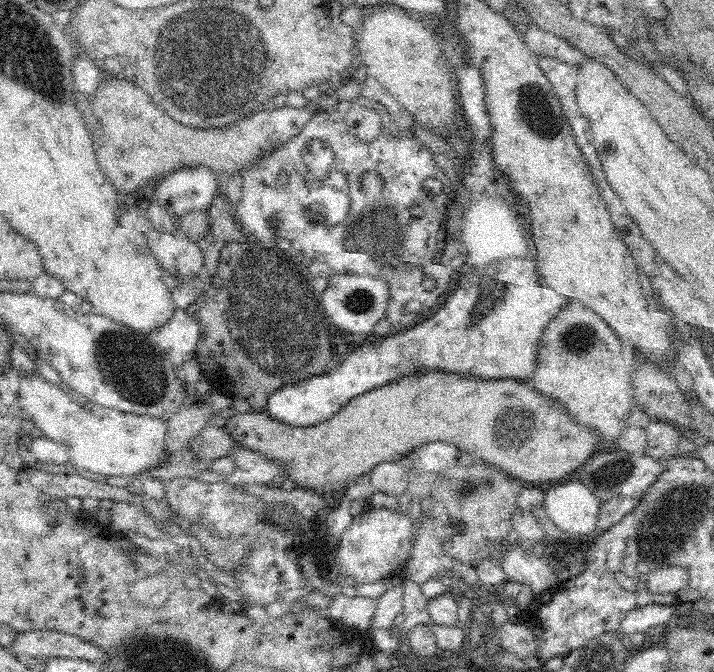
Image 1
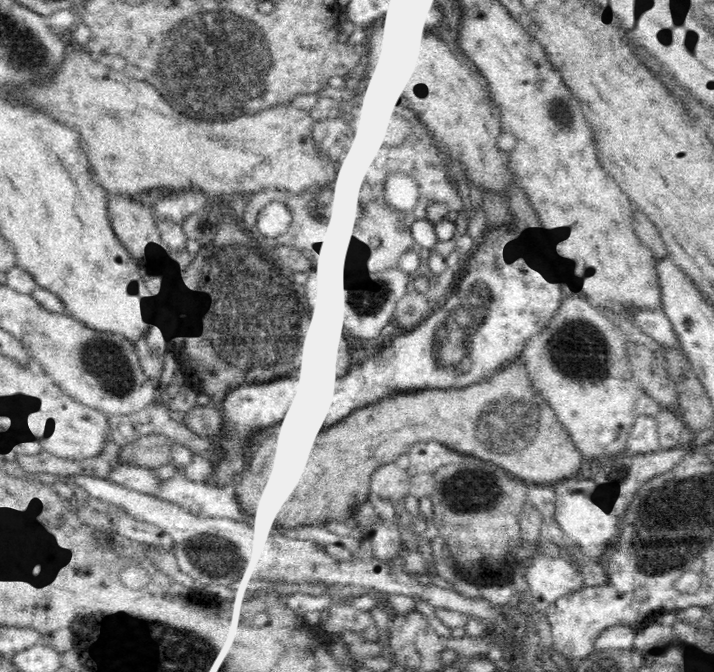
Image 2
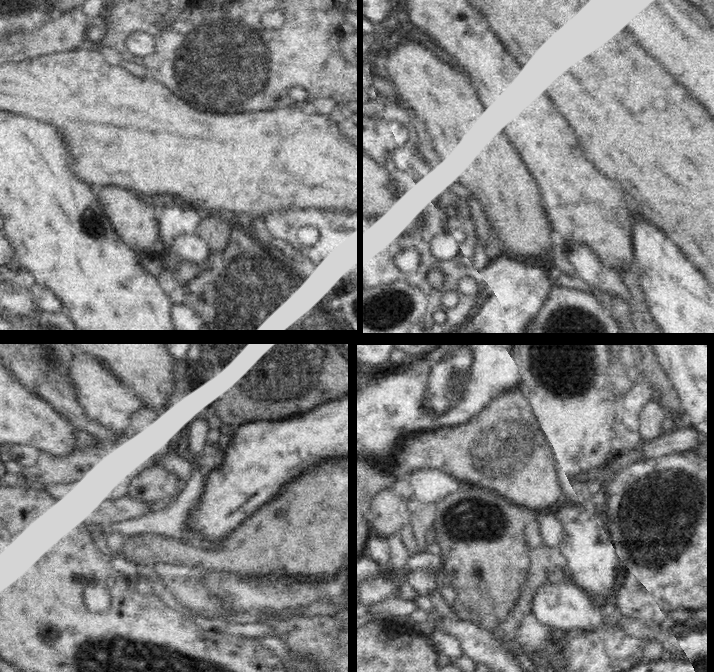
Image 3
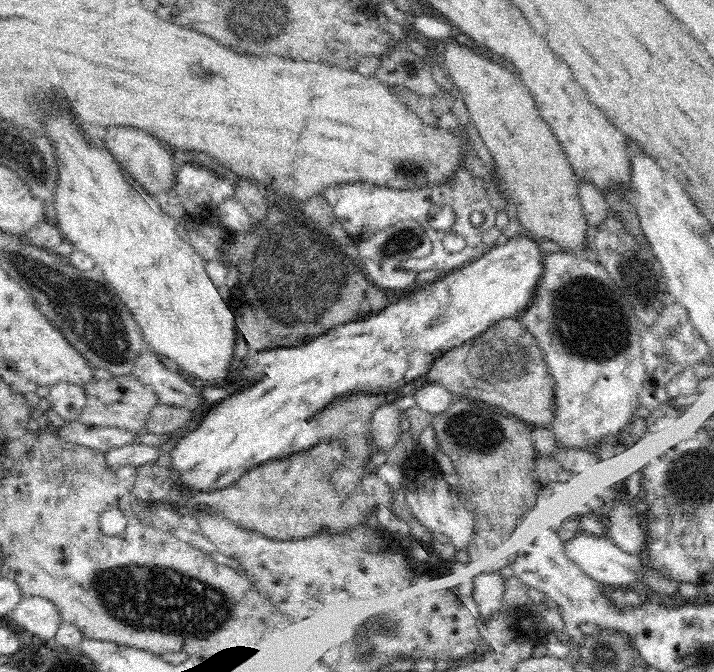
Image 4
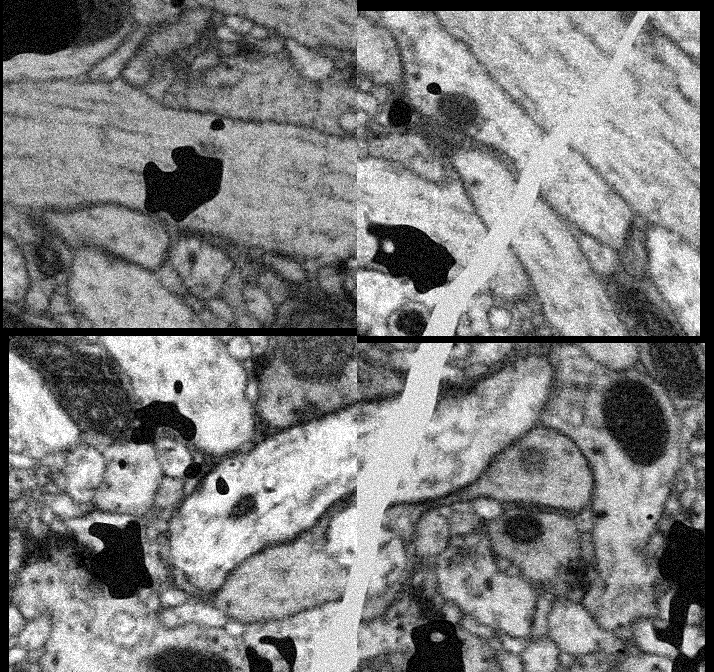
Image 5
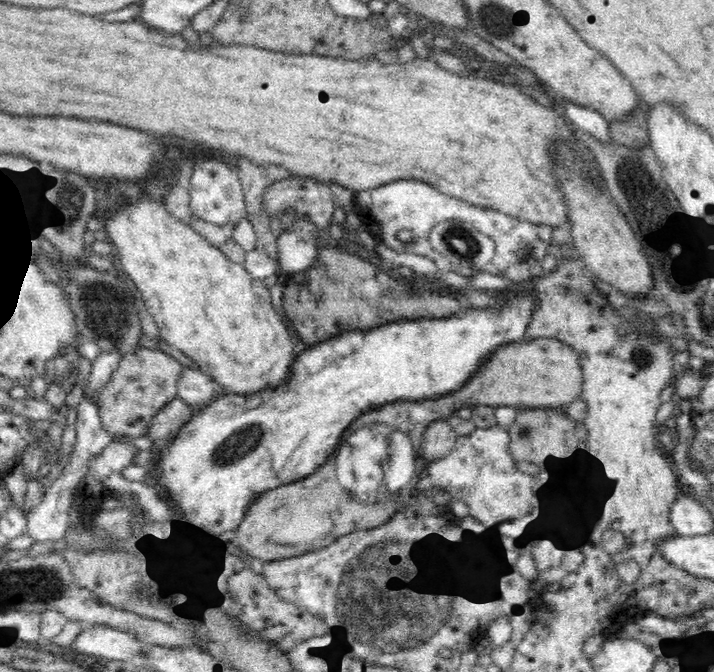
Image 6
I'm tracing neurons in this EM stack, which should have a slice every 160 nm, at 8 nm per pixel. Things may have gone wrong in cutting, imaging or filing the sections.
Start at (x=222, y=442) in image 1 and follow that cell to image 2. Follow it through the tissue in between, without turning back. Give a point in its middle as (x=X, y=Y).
(x=151, y=452)

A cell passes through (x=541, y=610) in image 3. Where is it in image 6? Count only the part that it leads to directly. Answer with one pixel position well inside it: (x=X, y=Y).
(x=709, y=557)

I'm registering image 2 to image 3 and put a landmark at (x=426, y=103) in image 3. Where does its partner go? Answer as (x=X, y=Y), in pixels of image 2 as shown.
(x=448, y=131)

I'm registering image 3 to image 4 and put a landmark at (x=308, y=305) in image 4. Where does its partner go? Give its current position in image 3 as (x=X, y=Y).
(x=286, y=378)

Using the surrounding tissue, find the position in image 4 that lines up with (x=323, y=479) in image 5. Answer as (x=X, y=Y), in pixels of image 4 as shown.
(x=299, y=400)

